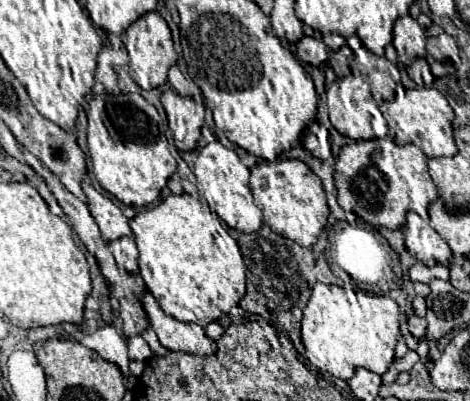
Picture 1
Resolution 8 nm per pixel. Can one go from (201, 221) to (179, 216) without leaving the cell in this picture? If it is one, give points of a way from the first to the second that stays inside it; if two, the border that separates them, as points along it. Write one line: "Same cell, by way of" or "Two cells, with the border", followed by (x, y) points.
Same cell, by way of (181, 214)

